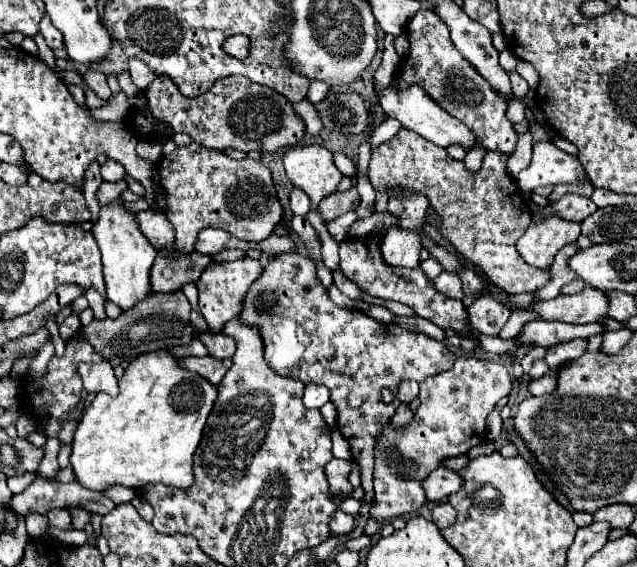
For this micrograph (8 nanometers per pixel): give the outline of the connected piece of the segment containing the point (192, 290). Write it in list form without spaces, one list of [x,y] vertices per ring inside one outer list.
[[[193,282],[185,284],[182,288],[182,292],[187,297],[192,309],[201,313],[198,306],[198,290],[196,288],[196,284]]]

